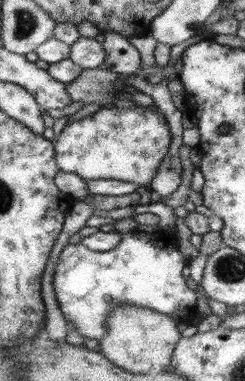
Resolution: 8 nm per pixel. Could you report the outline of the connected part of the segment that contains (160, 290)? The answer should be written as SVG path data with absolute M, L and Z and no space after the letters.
M137 230L127 233L119 232L122 240L111 251L93 251L81 242L68 244L64 247L53 269L53 287L55 299L66 321L73 323L72 329L77 330L85 339L103 339L106 336L106 319L112 307L130 303L137 307L147 307L167 315L177 321L192 322L196 317L197 298L183 278L183 269L189 264L185 255L181 254L176 236L171 233Z

